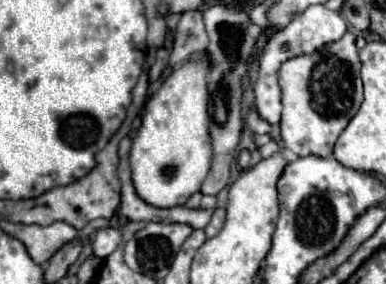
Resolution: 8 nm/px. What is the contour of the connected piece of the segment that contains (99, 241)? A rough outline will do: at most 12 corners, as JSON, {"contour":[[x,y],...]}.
{"contour":[[106,227],[92,237],[92,255],[106,259],[122,241],[120,229]]}

